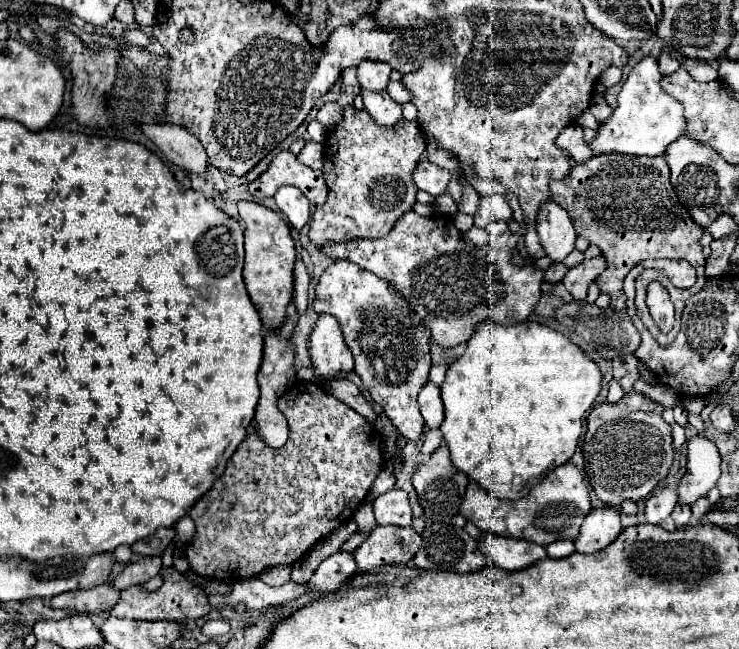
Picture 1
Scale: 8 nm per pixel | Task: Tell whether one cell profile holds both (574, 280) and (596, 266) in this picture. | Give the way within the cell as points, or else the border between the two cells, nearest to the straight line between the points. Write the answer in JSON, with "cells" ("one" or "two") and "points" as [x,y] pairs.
{"cells":"one","points":[[579,276]]}

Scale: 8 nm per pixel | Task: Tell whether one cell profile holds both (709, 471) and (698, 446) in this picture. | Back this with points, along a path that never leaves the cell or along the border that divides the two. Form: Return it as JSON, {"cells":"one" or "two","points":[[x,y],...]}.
{"cells":"one","points":[[703,459]]}

